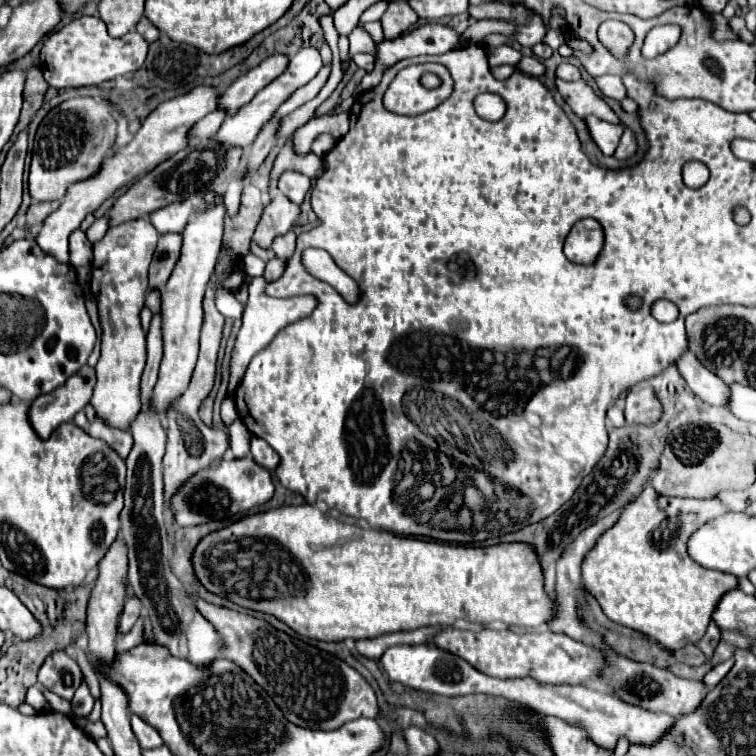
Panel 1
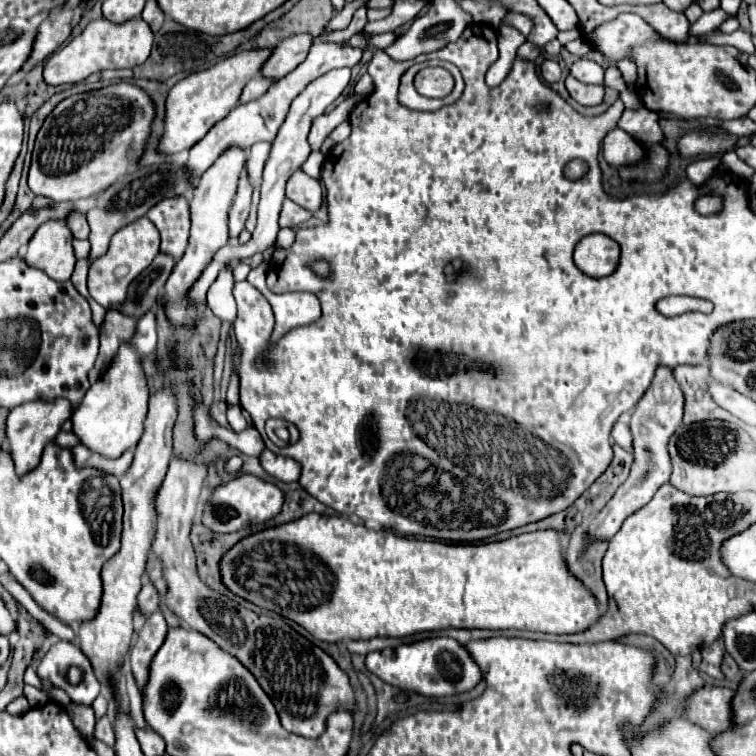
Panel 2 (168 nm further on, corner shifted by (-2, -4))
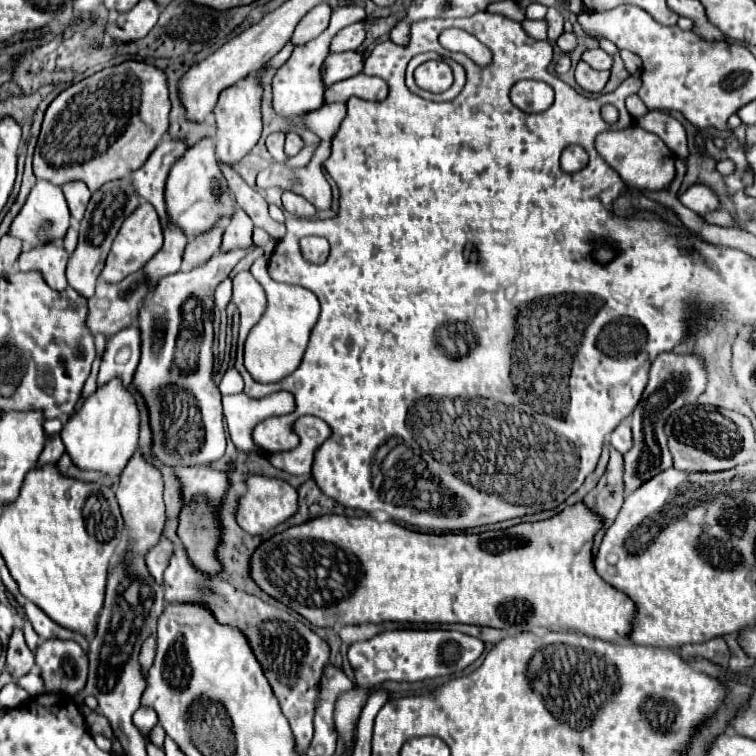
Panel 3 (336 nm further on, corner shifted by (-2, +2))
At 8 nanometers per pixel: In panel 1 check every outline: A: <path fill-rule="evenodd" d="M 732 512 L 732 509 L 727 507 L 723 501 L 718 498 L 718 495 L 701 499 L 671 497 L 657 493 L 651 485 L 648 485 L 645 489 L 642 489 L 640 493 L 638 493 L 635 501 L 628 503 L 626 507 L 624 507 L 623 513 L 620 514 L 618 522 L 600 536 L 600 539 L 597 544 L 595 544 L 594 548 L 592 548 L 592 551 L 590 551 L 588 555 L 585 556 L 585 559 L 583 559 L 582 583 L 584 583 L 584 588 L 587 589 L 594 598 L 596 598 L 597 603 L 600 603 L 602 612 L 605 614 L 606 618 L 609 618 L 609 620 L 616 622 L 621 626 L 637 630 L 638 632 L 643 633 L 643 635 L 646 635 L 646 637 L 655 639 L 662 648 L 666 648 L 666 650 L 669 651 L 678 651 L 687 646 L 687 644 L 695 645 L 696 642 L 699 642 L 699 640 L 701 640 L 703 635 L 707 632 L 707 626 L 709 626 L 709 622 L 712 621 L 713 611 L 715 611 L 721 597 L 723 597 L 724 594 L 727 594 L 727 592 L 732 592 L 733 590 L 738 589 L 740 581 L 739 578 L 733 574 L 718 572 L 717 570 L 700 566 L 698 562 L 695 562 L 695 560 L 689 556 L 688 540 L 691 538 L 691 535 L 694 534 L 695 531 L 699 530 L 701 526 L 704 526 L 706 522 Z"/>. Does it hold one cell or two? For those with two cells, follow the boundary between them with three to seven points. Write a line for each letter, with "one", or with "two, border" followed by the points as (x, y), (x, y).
A: one

